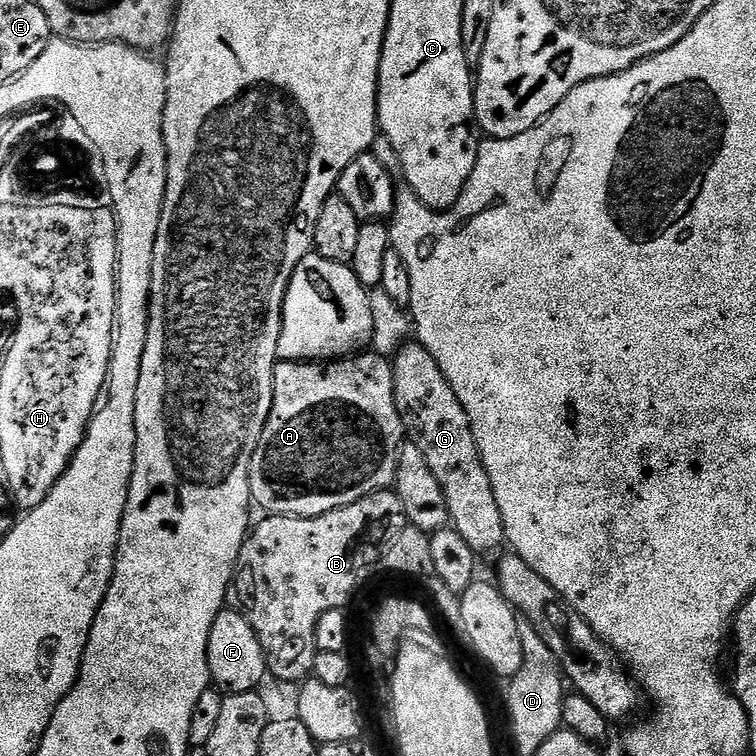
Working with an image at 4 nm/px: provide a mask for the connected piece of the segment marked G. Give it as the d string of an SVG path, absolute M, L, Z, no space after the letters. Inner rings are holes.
M419 342L403 344L396 351L391 366L394 398L400 420L404 424L404 431L411 444L418 446L418 450L422 450L422 458L426 458L426 466L434 470L434 478L438 478L438 486L442 486L451 527L455 528L458 534L462 534L462 538L466 538L468 545L477 554L494 551L499 544L505 543L502 510L498 510L498 501L494 499L494 486L490 486L490 478L478 454L478 446L474 442L474 434L470 430L470 422L466 418L466 410L462 402L458 402L450 382L446 382L442 370L438 370L438 362L430 358L430 350L423 348Z

